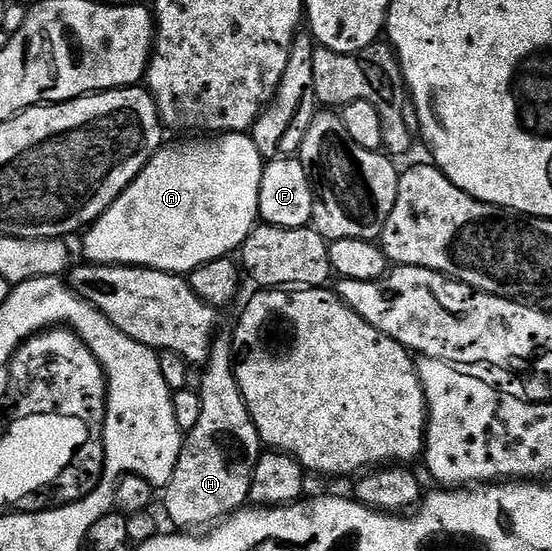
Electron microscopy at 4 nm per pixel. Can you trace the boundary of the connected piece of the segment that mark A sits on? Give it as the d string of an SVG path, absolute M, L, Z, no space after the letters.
M220 133L218 135L203 135L198 139L183 139L187 141L175 141L164 144L156 149L146 167L138 173L131 185L120 197L111 204L105 212L82 234L83 253L88 262L93 265L138 265L140 269L156 269L162 273L176 275L190 275L194 269L201 267L210 261L216 261L219 257L225 257L242 250L245 239L250 235L260 220L259 216L259 192L261 191L261 175L265 158L261 151L257 151L257 143L247 133Z

